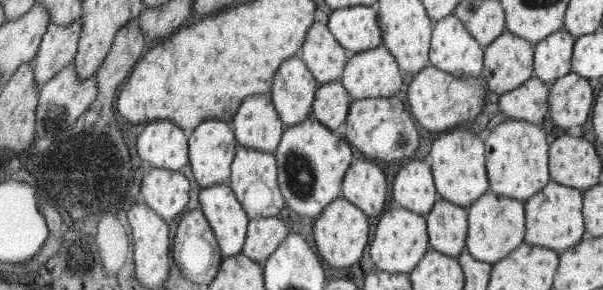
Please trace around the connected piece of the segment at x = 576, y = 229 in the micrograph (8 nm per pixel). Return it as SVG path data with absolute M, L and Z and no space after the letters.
M551 181L539 194L526 200L527 236L530 245L542 246L560 254L586 237L582 215L582 191Z

